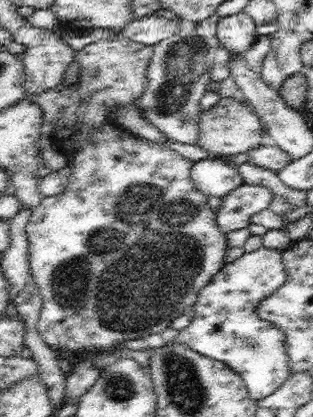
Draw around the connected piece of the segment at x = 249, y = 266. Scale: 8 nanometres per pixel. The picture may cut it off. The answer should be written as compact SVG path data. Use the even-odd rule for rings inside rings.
M261 248L245 253L227 264L210 286L204 287L196 303L190 326L180 331L179 340L204 355L230 364L241 373L252 397L262 401L274 395L293 375L288 354L288 335L283 327L262 319L258 305L290 281L284 251Z

